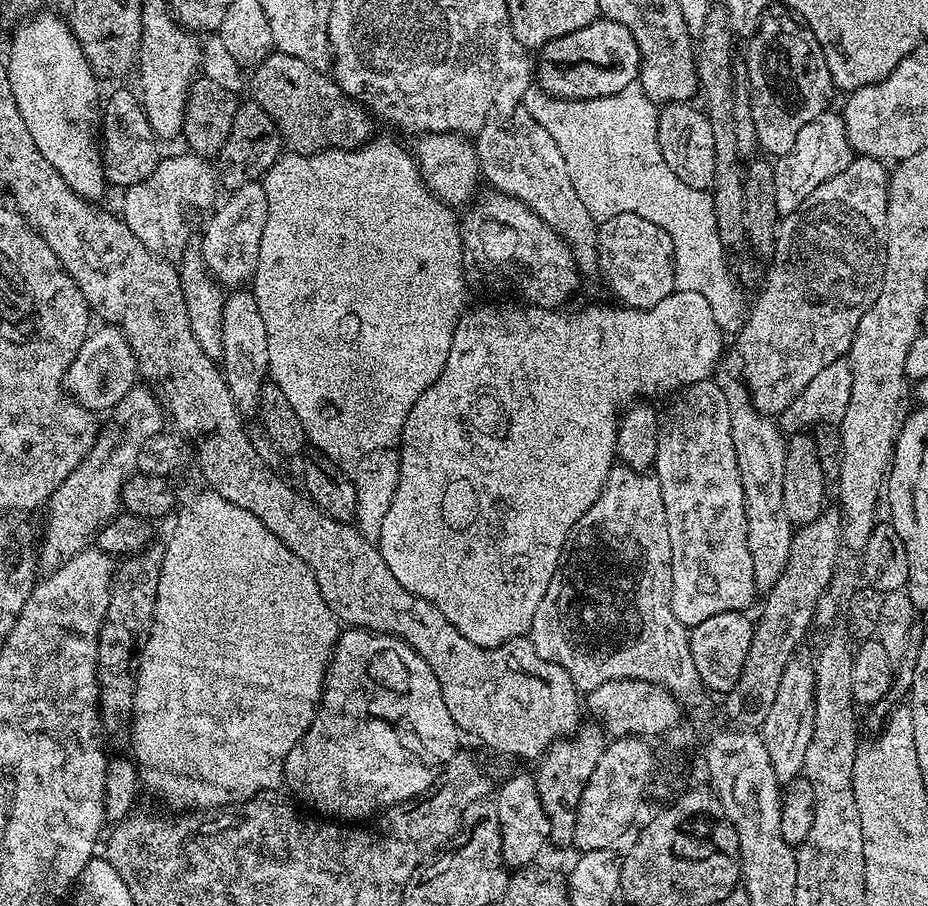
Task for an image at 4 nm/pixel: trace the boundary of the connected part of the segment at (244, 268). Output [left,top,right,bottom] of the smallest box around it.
[200,180,269,288]

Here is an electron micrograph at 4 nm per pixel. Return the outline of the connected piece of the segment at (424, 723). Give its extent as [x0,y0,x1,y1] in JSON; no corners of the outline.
[283,628,462,822]

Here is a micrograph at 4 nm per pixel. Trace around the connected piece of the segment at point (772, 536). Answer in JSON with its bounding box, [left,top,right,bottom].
[714,368,794,590]

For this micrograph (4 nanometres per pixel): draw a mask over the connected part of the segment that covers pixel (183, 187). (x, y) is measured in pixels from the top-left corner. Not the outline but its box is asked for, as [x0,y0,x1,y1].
[119,155,218,258]

